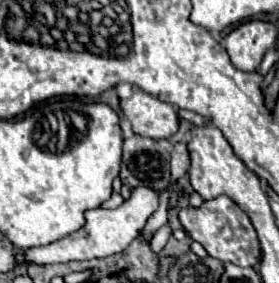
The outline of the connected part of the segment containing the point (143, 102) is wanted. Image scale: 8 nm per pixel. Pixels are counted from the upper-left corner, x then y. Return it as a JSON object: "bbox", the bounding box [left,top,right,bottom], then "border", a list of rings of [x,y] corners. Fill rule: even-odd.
{"bbox":[120,90,178,140],"border":[[[136,90],[130,98],[120,100],[120,108],[138,136],[160,140],[178,132],[176,108],[144,90]]]}

